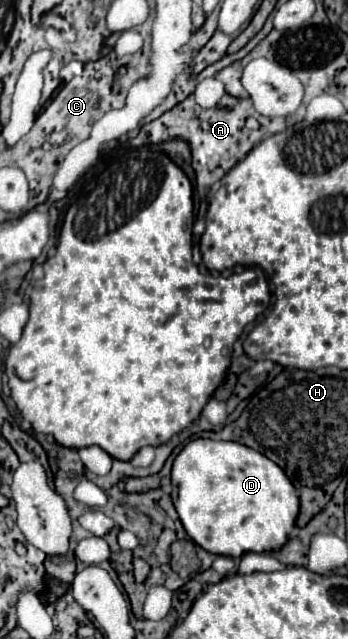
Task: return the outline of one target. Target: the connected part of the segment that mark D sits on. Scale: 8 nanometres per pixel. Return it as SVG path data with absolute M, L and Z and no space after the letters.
M196 438L188 442L174 458L172 484L176 488L174 506L186 534L206 552L220 556L238 558L244 552L264 552L282 548L288 540L288 532L294 528L300 510L298 494L282 472L282 468L260 452L238 442L220 442L210 438Z

